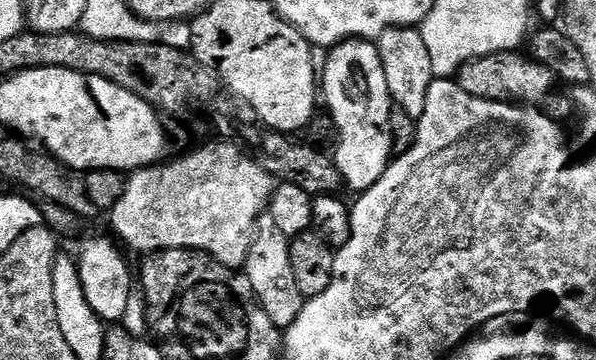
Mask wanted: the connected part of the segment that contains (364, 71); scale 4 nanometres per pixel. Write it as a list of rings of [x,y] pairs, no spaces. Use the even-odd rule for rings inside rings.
[[[348,38],[337,46],[329,47],[326,67],[320,70],[320,90],[324,95],[324,106],[330,109],[330,118],[334,121],[334,130],[338,133],[338,143],[332,153],[332,165],[337,177],[343,178],[354,192],[368,189],[386,171],[392,161],[390,154],[390,110],[392,99],[388,92],[388,80],[384,77],[384,66],[380,52],[373,41],[365,38]]]

